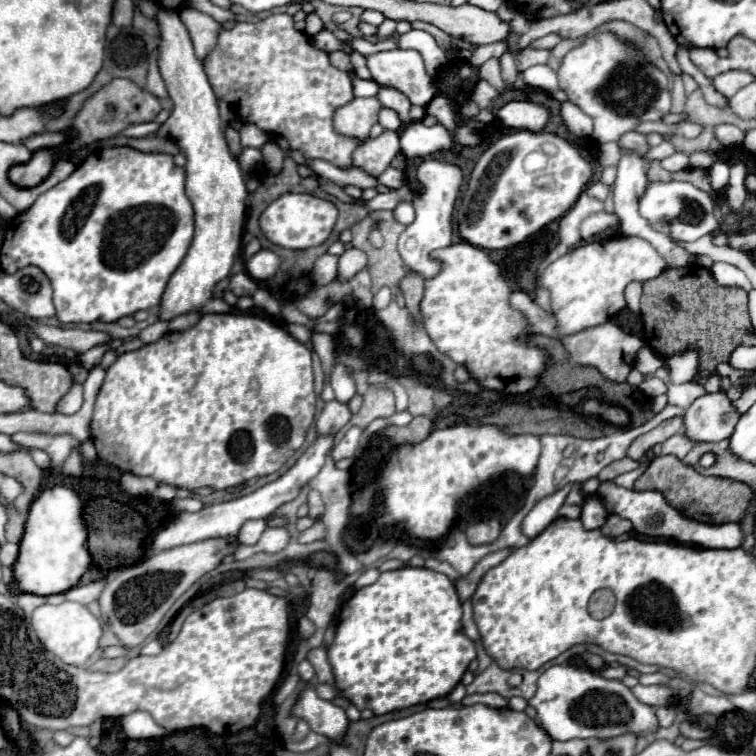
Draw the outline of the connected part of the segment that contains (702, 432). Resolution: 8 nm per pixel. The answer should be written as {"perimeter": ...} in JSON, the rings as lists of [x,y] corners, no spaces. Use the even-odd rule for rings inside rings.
{"perimeter":[[[724,392],[704,394],[684,414],[686,436],[692,442],[728,440],[738,424],[740,412]]]}

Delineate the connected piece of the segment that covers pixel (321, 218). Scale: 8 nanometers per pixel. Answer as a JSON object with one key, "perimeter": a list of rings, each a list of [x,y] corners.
{"perimeter":[[[284,194],[274,200],[260,216],[260,228],[272,244],[292,250],[304,250],[324,244],[336,224],[338,208],[330,200],[320,200],[312,194]]]}

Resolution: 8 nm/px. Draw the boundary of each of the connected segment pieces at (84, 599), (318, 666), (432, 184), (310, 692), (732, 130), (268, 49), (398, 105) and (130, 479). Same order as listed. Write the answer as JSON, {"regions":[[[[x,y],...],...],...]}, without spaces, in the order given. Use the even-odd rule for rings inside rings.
{"regions":[[[[106,580],[90,582],[90,584],[86,584],[86,586],[76,586],[76,588],[72,588],[72,590],[66,592],[66,598],[68,598],[68,600],[82,602],[82,604],[88,604],[88,602],[92,602],[92,600],[98,600],[104,584],[106,584]]],[[[324,646],[310,650],[310,652],[308,652],[308,660],[312,662],[312,666],[314,666],[314,670],[316,670],[316,678],[318,678],[320,684],[332,684],[332,686],[336,686]]],[[[430,158],[418,166],[418,180],[424,184],[424,192],[412,202],[416,220],[402,232],[398,240],[398,252],[410,272],[416,272],[422,280],[430,280],[440,272],[440,260],[436,260],[432,252],[452,244],[452,210],[460,192],[462,170],[458,166],[442,164]]],[[[306,688],[300,694],[300,700],[294,706],[294,716],[304,718],[310,728],[318,734],[324,734],[326,738],[342,744],[346,738],[346,730],[350,720],[346,718],[344,708],[328,702],[328,700],[320,700],[314,692],[314,688]]],[[[718,124],[714,126],[714,132],[724,146],[740,146],[744,142],[744,132],[732,124]]],[[[270,14],[260,22],[238,22],[230,30],[222,28],[214,50],[204,58],[204,70],[212,90],[216,92],[216,98],[228,102],[240,122],[254,124],[272,136],[284,136],[290,148],[302,152],[308,164],[316,158],[322,158],[338,168],[352,166],[352,152],[360,140],[354,136],[340,136],[334,128],[336,108],[342,108],[354,100],[354,92],[350,88],[352,80],[346,72],[330,64],[328,52],[314,48],[310,36],[294,28],[290,14]]],[[[382,86],[380,92],[378,92],[378,100],[382,102],[384,108],[390,108],[390,110],[398,112],[398,116],[400,116],[400,120],[402,120],[404,124],[412,122],[412,118],[410,118],[410,108],[412,108],[412,104],[410,104],[410,100],[408,100],[402,92],[398,92],[398,90],[394,90],[394,88],[384,88],[384,86]]],[[[124,474],[122,476],[122,486],[132,496],[142,496],[142,494],[148,496],[148,494],[154,492],[158,482],[154,478],[140,478],[140,476],[134,476],[134,474]]]]}

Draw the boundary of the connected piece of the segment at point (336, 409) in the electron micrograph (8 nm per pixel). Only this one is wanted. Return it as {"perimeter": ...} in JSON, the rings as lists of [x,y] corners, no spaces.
{"perimeter":[[[330,400],[330,402],[326,402],[322,414],[316,420],[318,434],[338,432],[350,418],[352,418],[352,412],[350,412],[348,404],[342,404],[338,400]]]}

